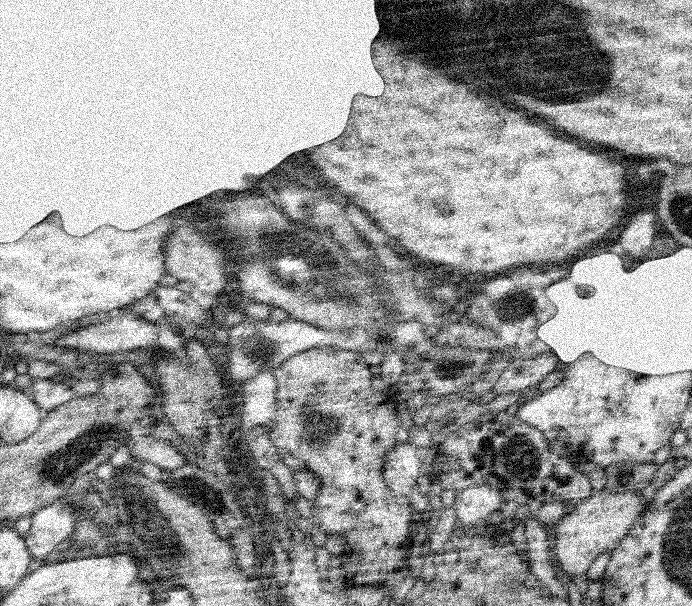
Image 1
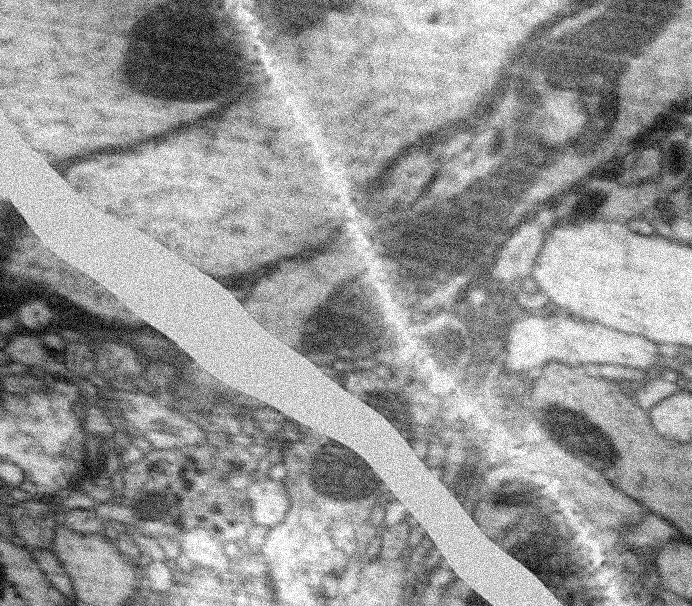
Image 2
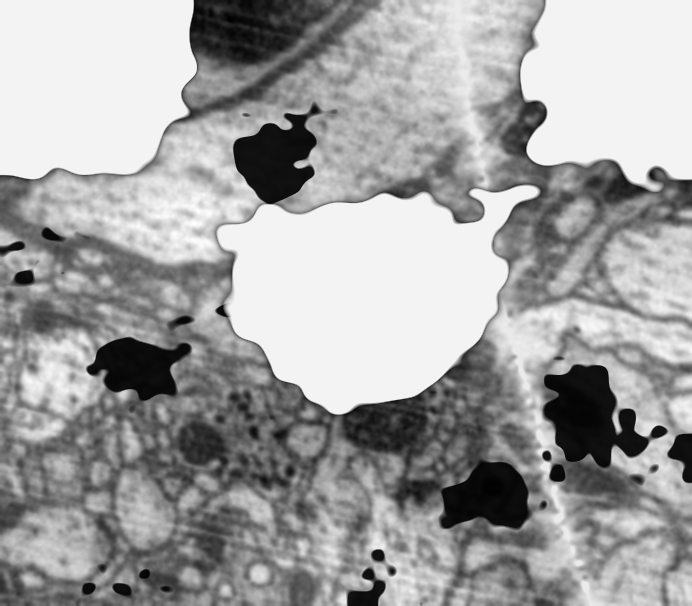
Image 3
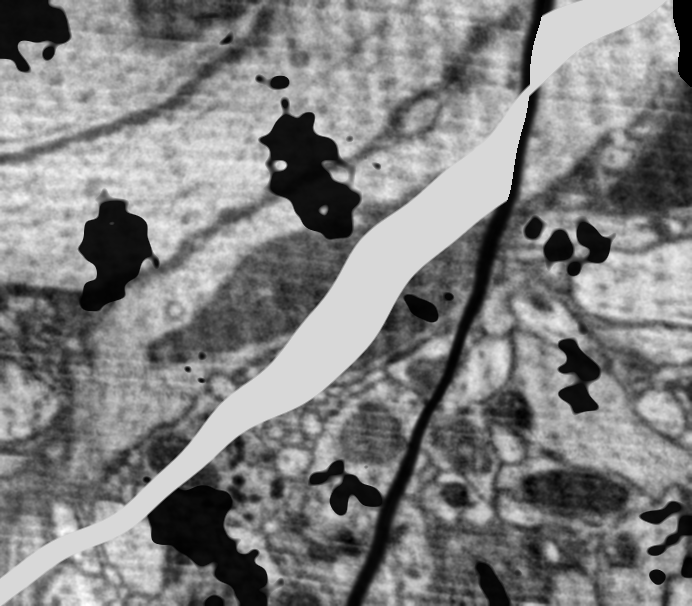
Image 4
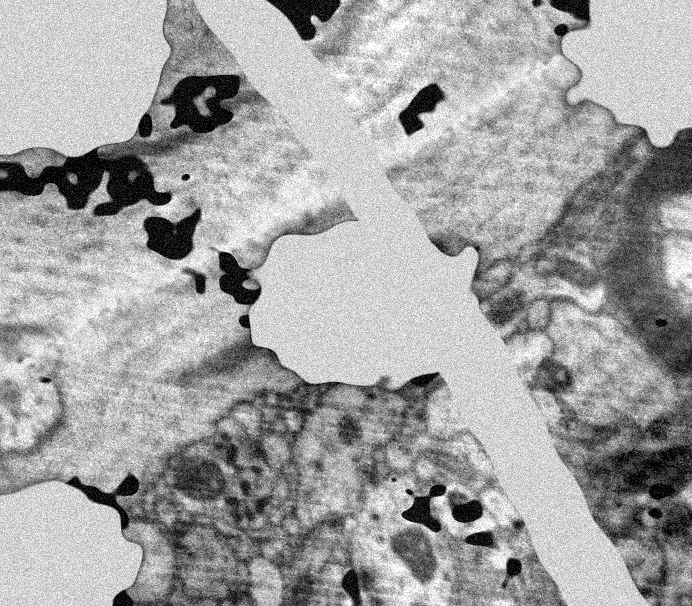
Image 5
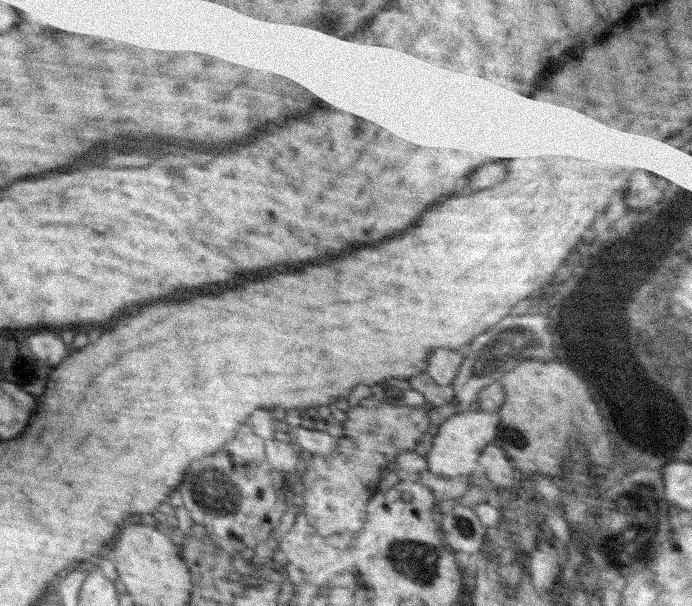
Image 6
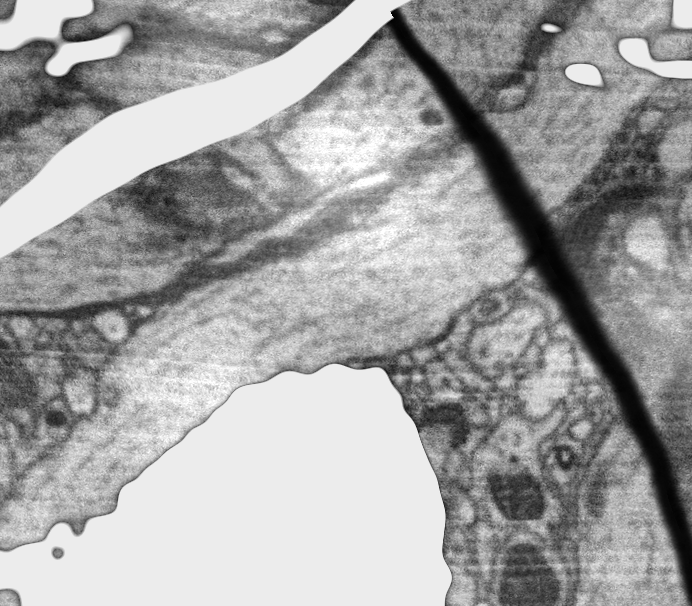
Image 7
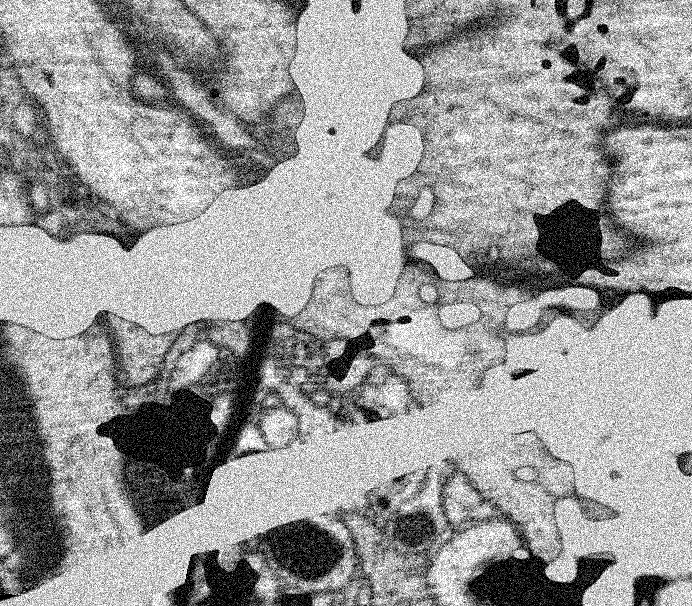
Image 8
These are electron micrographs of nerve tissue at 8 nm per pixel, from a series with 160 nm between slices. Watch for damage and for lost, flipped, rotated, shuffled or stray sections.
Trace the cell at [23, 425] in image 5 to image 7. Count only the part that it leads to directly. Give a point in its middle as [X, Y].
[80, 390]

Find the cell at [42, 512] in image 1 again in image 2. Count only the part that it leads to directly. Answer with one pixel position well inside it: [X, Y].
[610, 508]

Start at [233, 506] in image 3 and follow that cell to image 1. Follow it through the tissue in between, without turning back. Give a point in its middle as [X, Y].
[474, 504]

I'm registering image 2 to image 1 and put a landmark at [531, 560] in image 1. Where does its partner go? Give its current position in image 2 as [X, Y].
[134, 596]

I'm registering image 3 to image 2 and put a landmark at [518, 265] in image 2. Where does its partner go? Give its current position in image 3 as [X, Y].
[550, 242]

